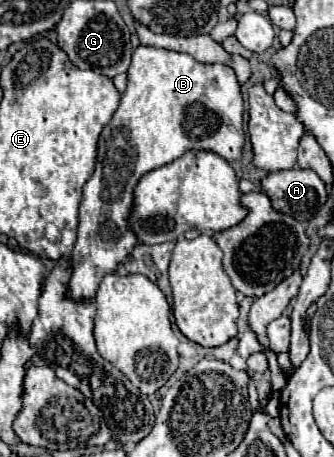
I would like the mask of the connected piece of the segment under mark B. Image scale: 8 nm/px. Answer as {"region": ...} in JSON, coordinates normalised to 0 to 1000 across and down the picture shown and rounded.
{"region":[[[416,101],[398,114],[392,144],[380,153],[386,179],[362,210],[356,236],[332,267],[308,280],[296,302],[296,341],[278,385],[249,411],[249,442],[237,455],[231,530],[213,551],[213,608],[201,617],[201,648],[225,661],[272,656],[314,600],[350,591],[356,578],[392,569],[392,551],[410,538],[404,512],[386,503],[386,477],[398,460],[398,416],[410,398],[452,372],[494,363],[542,346],[560,328],[626,328],[704,354],[728,341],[734,289],[728,289],[728,210],[704,158],[668,140],[602,140],[566,118],[512,114],[458,101]]]}

